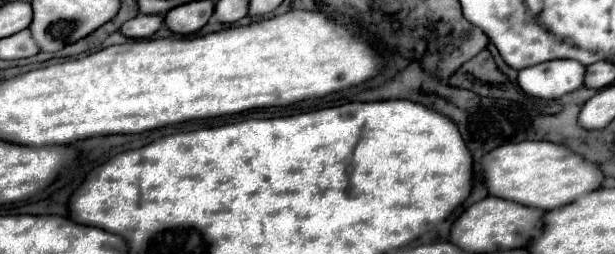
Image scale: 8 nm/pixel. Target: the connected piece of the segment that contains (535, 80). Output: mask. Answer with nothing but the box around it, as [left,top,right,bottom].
[517,59,585,99]

